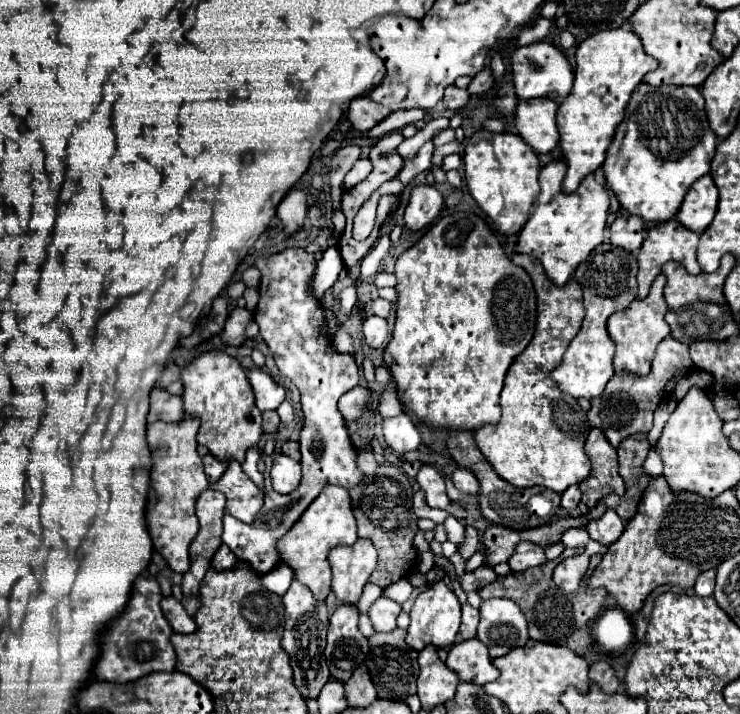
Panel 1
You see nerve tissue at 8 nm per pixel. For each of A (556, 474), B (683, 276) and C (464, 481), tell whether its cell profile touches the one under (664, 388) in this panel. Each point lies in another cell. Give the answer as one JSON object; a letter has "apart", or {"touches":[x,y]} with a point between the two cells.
{"A":{"touches":[587,420]},"B":{"touches":[679,340]},"C":"apart"}

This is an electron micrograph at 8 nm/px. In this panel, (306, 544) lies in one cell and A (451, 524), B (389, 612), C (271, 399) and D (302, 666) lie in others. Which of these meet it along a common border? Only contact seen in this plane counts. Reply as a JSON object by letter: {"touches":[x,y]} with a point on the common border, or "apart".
{"A":"apart","B":"apart","C":"apart","D":{"touches":[309,588]}}

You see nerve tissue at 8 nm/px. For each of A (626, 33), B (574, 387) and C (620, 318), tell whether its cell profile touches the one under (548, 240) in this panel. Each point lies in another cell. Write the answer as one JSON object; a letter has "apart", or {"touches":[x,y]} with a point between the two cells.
{"A":{"touches":[565,177]},"B":{"touches":[586,256]},"C":"apart"}

